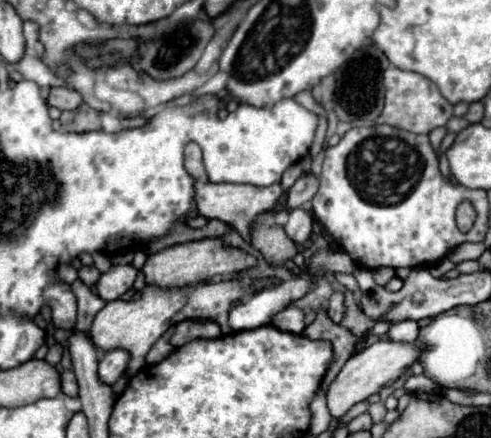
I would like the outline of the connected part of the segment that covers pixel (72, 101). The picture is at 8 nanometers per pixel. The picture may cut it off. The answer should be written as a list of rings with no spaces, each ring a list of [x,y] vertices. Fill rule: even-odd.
[[[52,87],[48,95],[48,105],[58,109],[76,109],[82,103],[82,95],[72,87]]]

